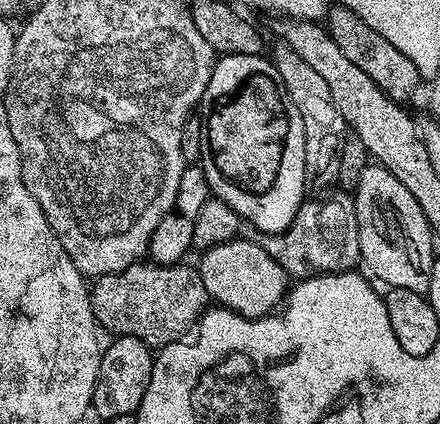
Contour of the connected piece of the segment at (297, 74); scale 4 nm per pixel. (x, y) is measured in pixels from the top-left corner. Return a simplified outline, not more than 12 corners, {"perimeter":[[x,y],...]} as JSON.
{"perimeter":[[295,49],[271,62],[303,117],[305,177],[314,192],[338,182],[343,113]]}

